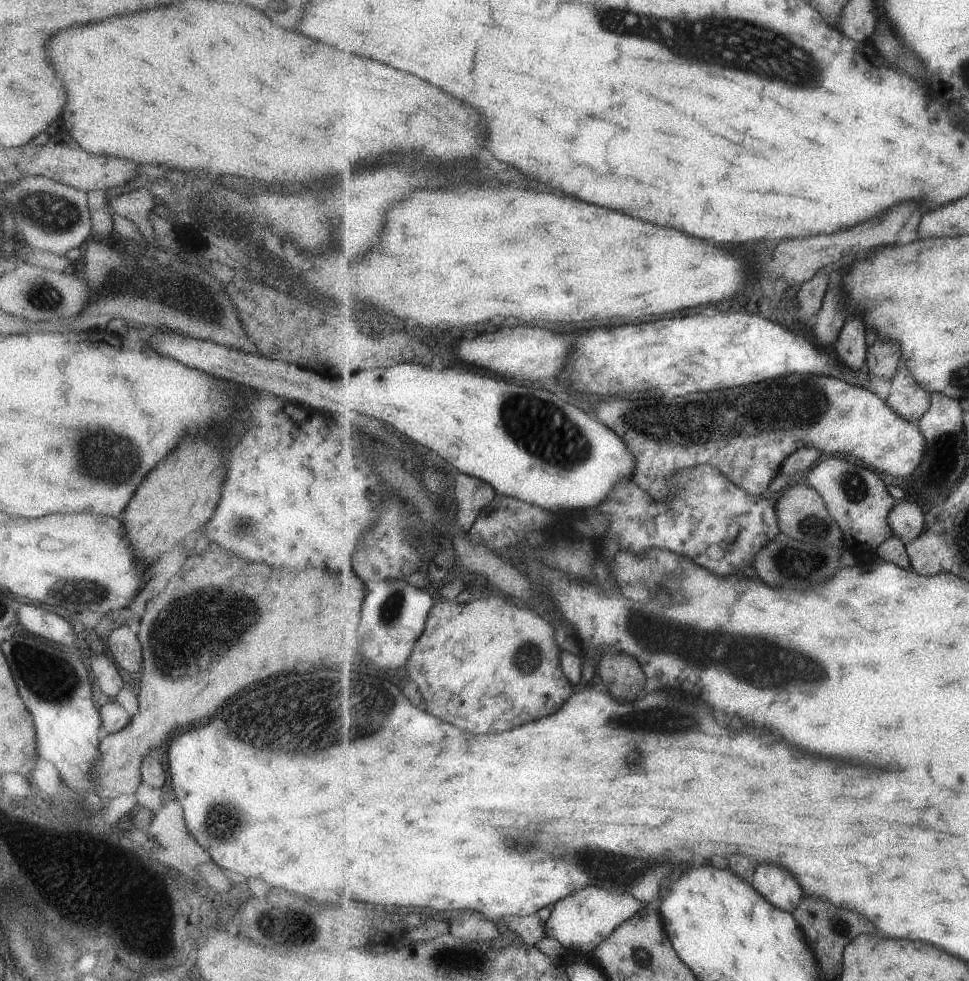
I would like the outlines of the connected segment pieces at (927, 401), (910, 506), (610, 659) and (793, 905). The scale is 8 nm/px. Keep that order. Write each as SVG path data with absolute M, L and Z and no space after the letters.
M906 365L897 369L890 386L887 404L903 418L919 422L931 408L932 393L919 384L915 374Z
M901 501L889 514L889 524L894 534L905 543L919 538L925 530L925 510L915 502Z
M625 652L605 656L601 658L598 674L615 700L628 703L642 697L647 676L635 656Z
M769 862L761 864L759 870L756 870L753 886L769 902L790 913L794 913L805 898L805 890L795 878L795 874L783 866L769 864Z

